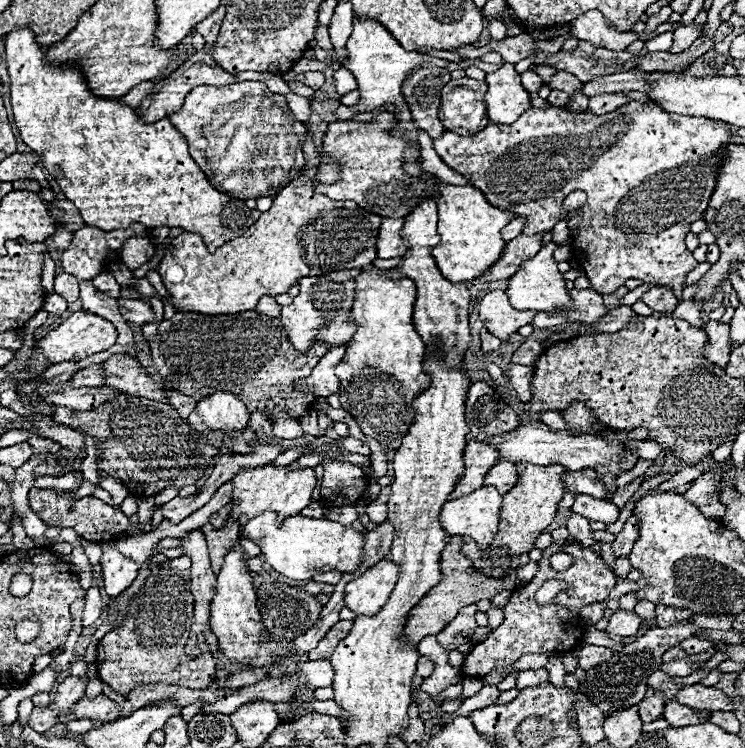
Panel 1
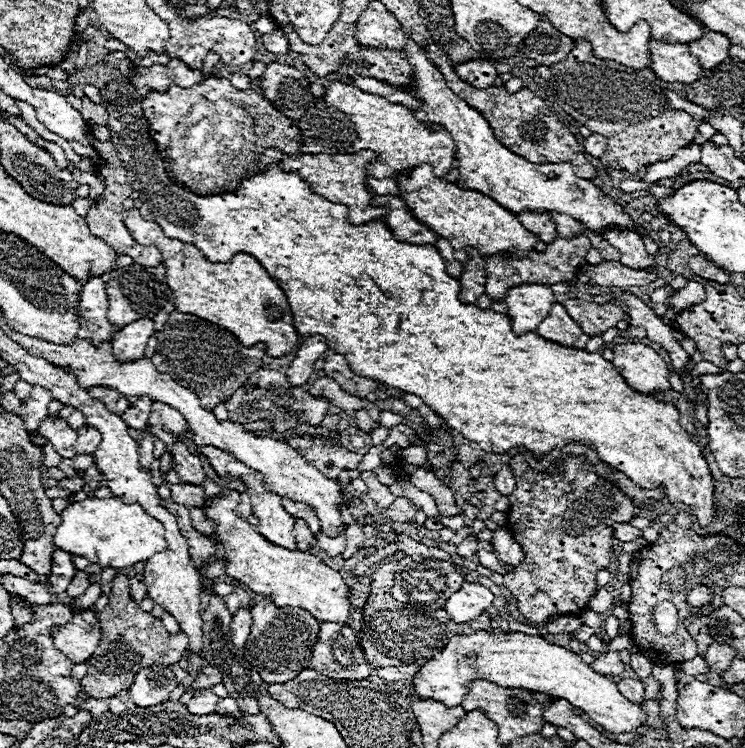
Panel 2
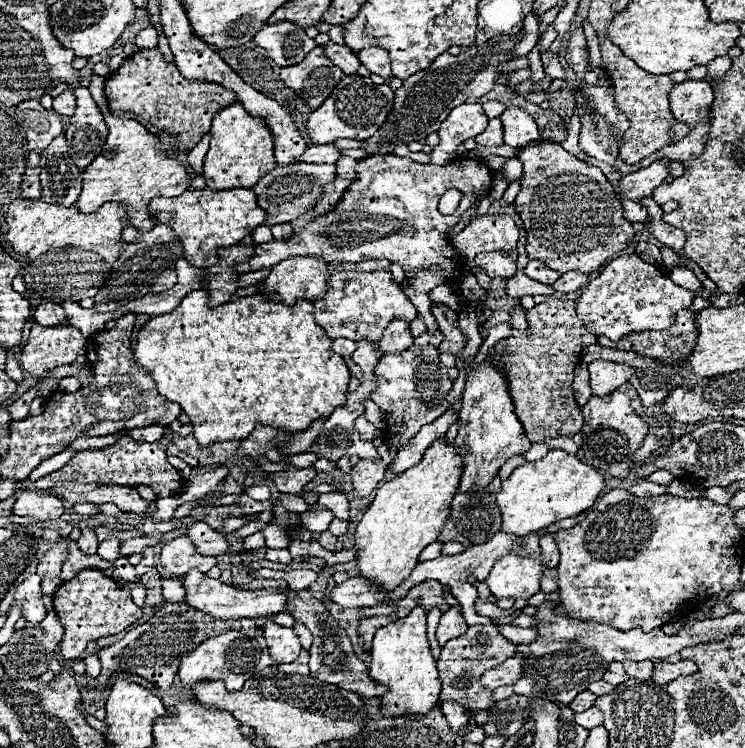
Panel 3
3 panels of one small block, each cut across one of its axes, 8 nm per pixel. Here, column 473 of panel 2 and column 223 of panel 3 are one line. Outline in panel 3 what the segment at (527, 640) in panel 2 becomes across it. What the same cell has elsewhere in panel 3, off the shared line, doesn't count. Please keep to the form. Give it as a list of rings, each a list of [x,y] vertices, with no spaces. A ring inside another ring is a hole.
[[[226,632],[220,636],[208,638],[192,654],[188,654],[182,660],[182,664],[178,668],[180,688],[192,690],[198,682],[204,682],[204,680],[224,680],[226,690],[230,690],[230,692],[242,690],[244,682],[254,674],[254,668],[256,668],[260,656],[262,656],[262,650],[260,650],[256,638],[250,638],[242,632]]]

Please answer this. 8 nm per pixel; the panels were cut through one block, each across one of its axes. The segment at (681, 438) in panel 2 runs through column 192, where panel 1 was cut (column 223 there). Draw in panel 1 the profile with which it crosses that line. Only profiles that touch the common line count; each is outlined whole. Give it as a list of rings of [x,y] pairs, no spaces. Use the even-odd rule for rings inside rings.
[[[22,28],[6,36],[6,64],[10,74],[14,120],[24,144],[42,158],[50,176],[60,184],[64,196],[74,202],[88,226],[96,226],[106,232],[130,224],[142,224],[148,230],[160,226],[182,228],[184,232],[200,234],[212,252],[226,244],[226,240],[238,238],[238,234],[244,234],[254,224],[250,216],[252,210],[244,200],[230,198],[212,188],[198,164],[192,160],[186,138],[170,120],[154,124],[140,122],[136,110],[122,106],[120,100],[94,96],[78,68],[48,66],[44,56],[46,48],[34,42],[32,30]]]

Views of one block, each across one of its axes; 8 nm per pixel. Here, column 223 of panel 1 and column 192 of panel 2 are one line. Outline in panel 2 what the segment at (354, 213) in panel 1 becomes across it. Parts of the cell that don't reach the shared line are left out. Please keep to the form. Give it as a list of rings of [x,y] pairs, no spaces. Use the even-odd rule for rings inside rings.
[[[136,208],[122,210],[122,218],[138,244],[156,246],[162,250],[166,280],[172,288],[174,306],[178,312],[200,316],[230,330],[244,346],[262,342],[272,358],[282,358],[296,350],[298,332],[292,324],[292,312],[286,294],[256,258],[248,254],[236,254],[230,262],[210,262],[196,246],[168,238],[158,224],[146,222]]]

